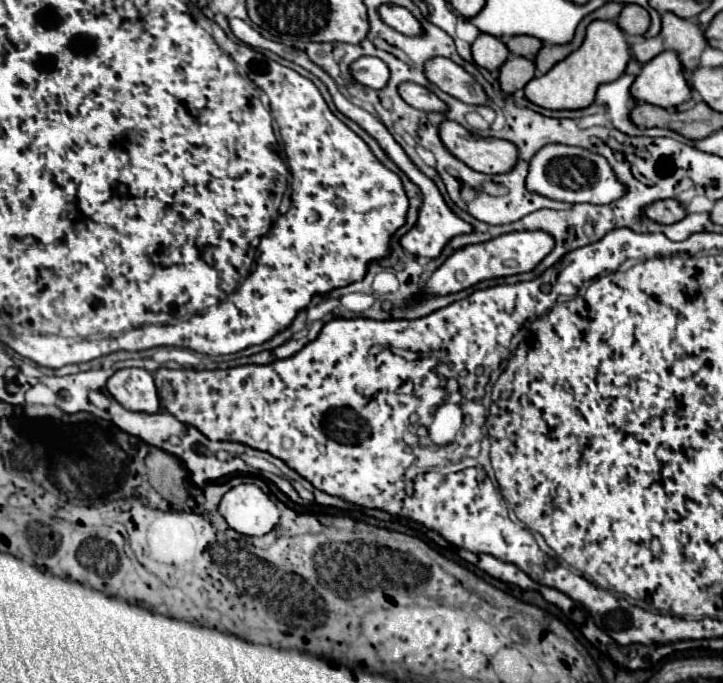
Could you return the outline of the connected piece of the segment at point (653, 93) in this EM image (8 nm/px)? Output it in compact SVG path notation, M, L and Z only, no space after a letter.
M665 51L643 65L641 73L631 85L631 95L641 103L679 107L691 99L693 89L685 79L685 71L677 53Z

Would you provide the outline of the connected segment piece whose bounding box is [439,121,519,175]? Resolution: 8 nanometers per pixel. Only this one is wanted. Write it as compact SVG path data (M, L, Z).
M455 121L439 125L439 135L445 147L465 165L479 173L507 173L517 165L517 147L505 139L475 137Z

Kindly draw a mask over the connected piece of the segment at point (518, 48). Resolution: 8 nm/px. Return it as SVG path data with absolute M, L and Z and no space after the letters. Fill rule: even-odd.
M515 35L509 39L507 47L509 51L513 51L515 55L521 55L521 57L527 57L527 59L535 59L535 55L539 53L541 49L541 41L537 37L527 37L527 35Z

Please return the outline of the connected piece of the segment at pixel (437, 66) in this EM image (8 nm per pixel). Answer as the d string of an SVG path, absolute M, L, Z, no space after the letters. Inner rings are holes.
M435 57L425 65L425 75L441 91L457 97L467 105L489 105L485 89L461 65L445 57Z

